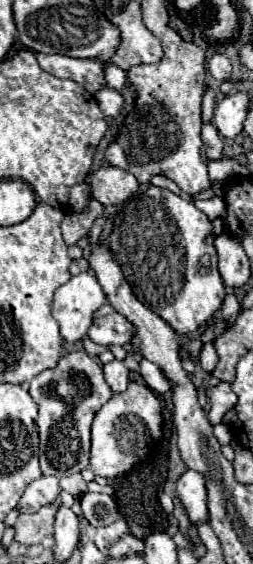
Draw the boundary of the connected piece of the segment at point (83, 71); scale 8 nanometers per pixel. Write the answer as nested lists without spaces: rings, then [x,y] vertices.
[[[37,53],[37,61],[43,71],[59,77],[59,79],[73,79],[81,83],[89,93],[97,91],[97,87],[105,85],[103,67],[93,59],[69,59],[65,55],[45,55]]]

